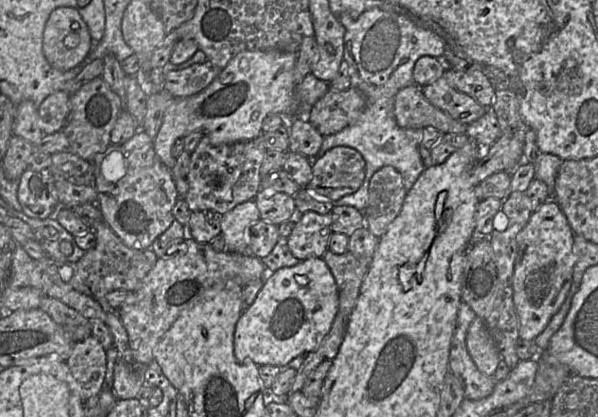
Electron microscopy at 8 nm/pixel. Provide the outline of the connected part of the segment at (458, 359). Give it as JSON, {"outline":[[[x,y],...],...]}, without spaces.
{"outline":[[[461,301],[448,361],[449,371],[463,382],[464,397],[470,400],[479,400],[489,396],[497,382],[494,376],[482,373],[468,353],[466,336],[475,317],[476,314],[469,305]]]}

